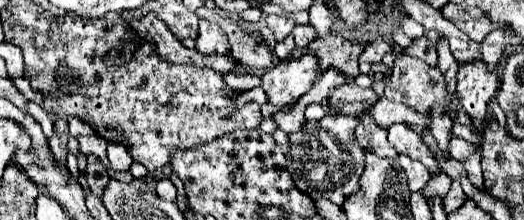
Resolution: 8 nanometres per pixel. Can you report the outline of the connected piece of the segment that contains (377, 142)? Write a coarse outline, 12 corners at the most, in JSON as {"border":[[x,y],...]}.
{"border":[[369,113],[357,117],[355,139],[379,157],[397,157],[387,131]]}

